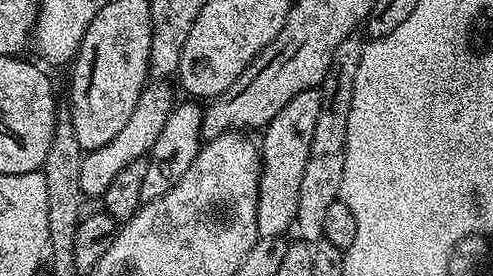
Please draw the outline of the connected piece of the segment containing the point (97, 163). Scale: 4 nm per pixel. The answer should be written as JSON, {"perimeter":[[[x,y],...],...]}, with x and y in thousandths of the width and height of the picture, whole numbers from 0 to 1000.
{"perimeter":[[[335,293],[302,301],[290,319],[276,391],[268,399],[268,417],[260,428],[258,453],[217,525],[168,562],[162,609],[162,674],[172,714],[203,717],[213,688],[219,688],[219,674],[227,667],[235,634],[252,616],[254,601],[260,601],[266,587],[294,576],[302,562],[308,529],[314,525],[318,500],[325,493],[327,471],[333,471],[341,413],[353,388],[345,312]]]}

